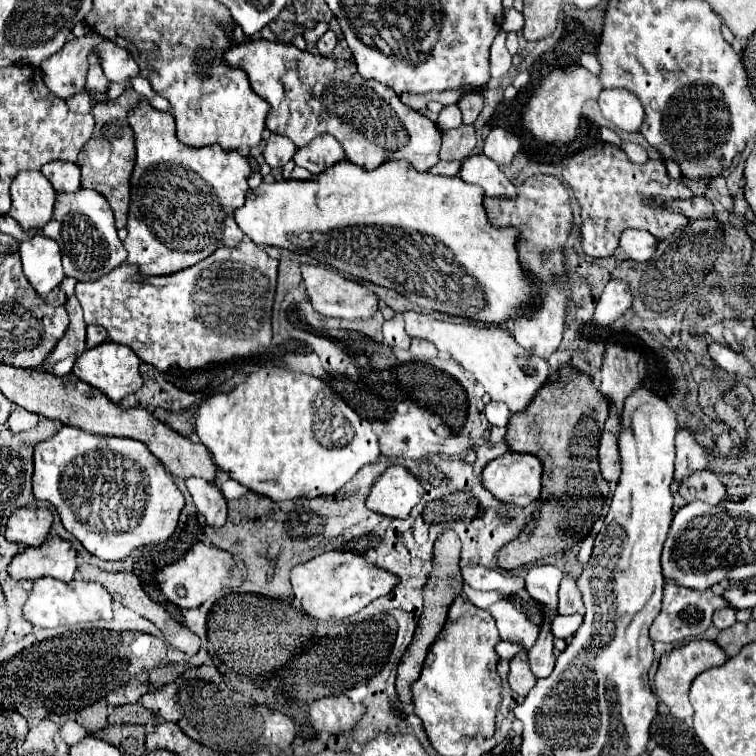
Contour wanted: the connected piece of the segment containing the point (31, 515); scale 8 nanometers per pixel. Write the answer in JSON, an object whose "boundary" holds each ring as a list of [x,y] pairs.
{"boundary":[[[20,507],[12,511],[6,523],[6,539],[26,547],[38,547],[48,539],[52,527],[52,513],[38,507]]]}

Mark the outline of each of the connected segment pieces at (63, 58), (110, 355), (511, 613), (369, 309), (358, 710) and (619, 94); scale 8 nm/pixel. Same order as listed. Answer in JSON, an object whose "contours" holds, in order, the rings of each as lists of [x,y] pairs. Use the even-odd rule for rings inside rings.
{"contours":[[[[98,33],[68,41],[56,55],[46,59],[40,69],[48,89],[60,99],[68,99],[84,91],[88,73],[88,55],[94,45],[104,41]]],[[[104,341],[98,347],[92,347],[92,349],[84,351],[80,357],[76,357],[72,373],[80,381],[90,383],[92,387],[100,389],[108,399],[112,399],[112,403],[118,403],[120,399],[124,399],[130,393],[136,393],[142,387],[142,377],[138,373],[138,365],[140,365],[140,359],[136,355],[132,355],[130,347],[116,345],[112,341]]],[[[502,599],[502,601],[494,603],[488,611],[494,615],[500,637],[504,641],[518,643],[524,649],[530,649],[536,643],[540,629],[526,617],[526,613],[518,611],[510,603],[510,599]]],[[[302,265],[302,277],[306,283],[306,291],[314,311],[324,317],[338,317],[338,319],[370,319],[378,311],[378,297],[364,285],[342,277],[332,267],[320,265]]],[[[346,695],[318,699],[310,705],[308,717],[316,731],[332,731],[336,735],[348,733],[362,719],[366,707],[352,703]]],[[[604,89],[598,97],[602,115],[622,131],[636,133],[644,121],[644,109],[638,97],[626,89]]]]}

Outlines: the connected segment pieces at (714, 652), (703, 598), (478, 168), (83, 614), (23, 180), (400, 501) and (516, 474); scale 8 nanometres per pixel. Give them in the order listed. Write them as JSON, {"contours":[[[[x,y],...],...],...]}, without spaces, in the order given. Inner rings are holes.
{"contours":[[[[692,641],[680,649],[674,649],[670,655],[664,655],[660,659],[660,665],[658,665],[658,671],[656,671],[656,693],[658,697],[668,705],[670,713],[676,717],[676,719],[688,719],[692,717],[692,705],[688,701],[688,691],[690,691],[690,683],[694,681],[696,675],[700,675],[702,671],[706,669],[712,669],[712,667],[720,667],[726,663],[726,655],[724,651],[712,643],[712,641]]],[[[676,583],[664,585],[664,597],[662,597],[662,611],[654,619],[650,627],[650,639],[652,641],[664,641],[664,643],[674,643],[674,641],[684,641],[684,639],[694,639],[702,635],[710,623],[712,623],[712,613],[716,609],[730,607],[720,595],[716,595],[712,589],[708,591],[696,591],[696,589],[686,589],[678,587]]],[[[486,155],[468,157],[460,169],[460,179],[464,179],[466,183],[480,185],[488,197],[514,199],[518,195],[514,183]]],[[[42,577],[34,581],[34,589],[24,605],[24,617],[36,627],[58,627],[58,625],[74,625],[84,621],[112,619],[112,597],[100,583],[84,579],[62,583],[52,577]]],[[[22,171],[12,181],[12,207],[8,215],[18,221],[22,231],[40,231],[52,219],[54,201],[56,191],[40,171]]],[[[390,465],[374,483],[372,493],[366,499],[366,507],[386,517],[406,519],[412,507],[420,503],[422,495],[424,489],[420,481],[408,469]]],[[[508,451],[486,463],[480,483],[500,503],[526,507],[540,497],[540,461],[534,455]]]]}

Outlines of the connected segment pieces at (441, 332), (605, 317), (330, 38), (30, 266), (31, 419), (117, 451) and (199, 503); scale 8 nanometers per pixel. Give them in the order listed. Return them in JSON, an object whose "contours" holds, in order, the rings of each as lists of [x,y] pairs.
{"contours":[[[[406,311],[406,335],[410,339],[426,339],[436,345],[438,351],[448,353],[456,359],[466,371],[474,375],[474,379],[484,387],[484,391],[492,397],[492,401],[502,401],[508,405],[510,413],[526,411],[528,403],[546,383],[552,383],[552,371],[548,363],[540,357],[530,355],[522,349],[510,333],[502,327],[480,327],[480,325],[456,325],[450,321],[438,321],[428,315]]],[[[610,281],[600,295],[594,311],[592,325],[598,329],[612,327],[632,307],[632,295],[626,281]]],[[[326,31],[318,41],[316,41],[316,47],[318,47],[318,53],[320,55],[330,55],[332,53],[332,49],[336,47],[336,43],[338,43],[338,39],[336,39],[336,33],[334,31]]],[[[38,233],[32,239],[22,241],[20,257],[26,279],[40,295],[46,295],[48,287],[58,287],[62,283],[64,271],[60,261],[60,247],[52,239]]],[[[12,407],[12,413],[8,417],[8,427],[10,431],[14,433],[22,433],[22,431],[28,431],[28,429],[34,429],[38,425],[38,417],[36,413],[30,413],[30,411],[24,411],[22,407]]],[[[64,425],[52,439],[36,445],[34,451],[34,497],[56,507],[64,529],[74,535],[82,547],[102,561],[122,561],[136,549],[158,547],[168,541],[184,507],[184,495],[174,485],[166,467],[140,441],[126,437],[92,435],[76,427]]],[[[186,479],[186,487],[194,499],[194,505],[200,515],[204,515],[210,527],[220,529],[226,523],[226,499],[222,491],[204,479]]]]}

